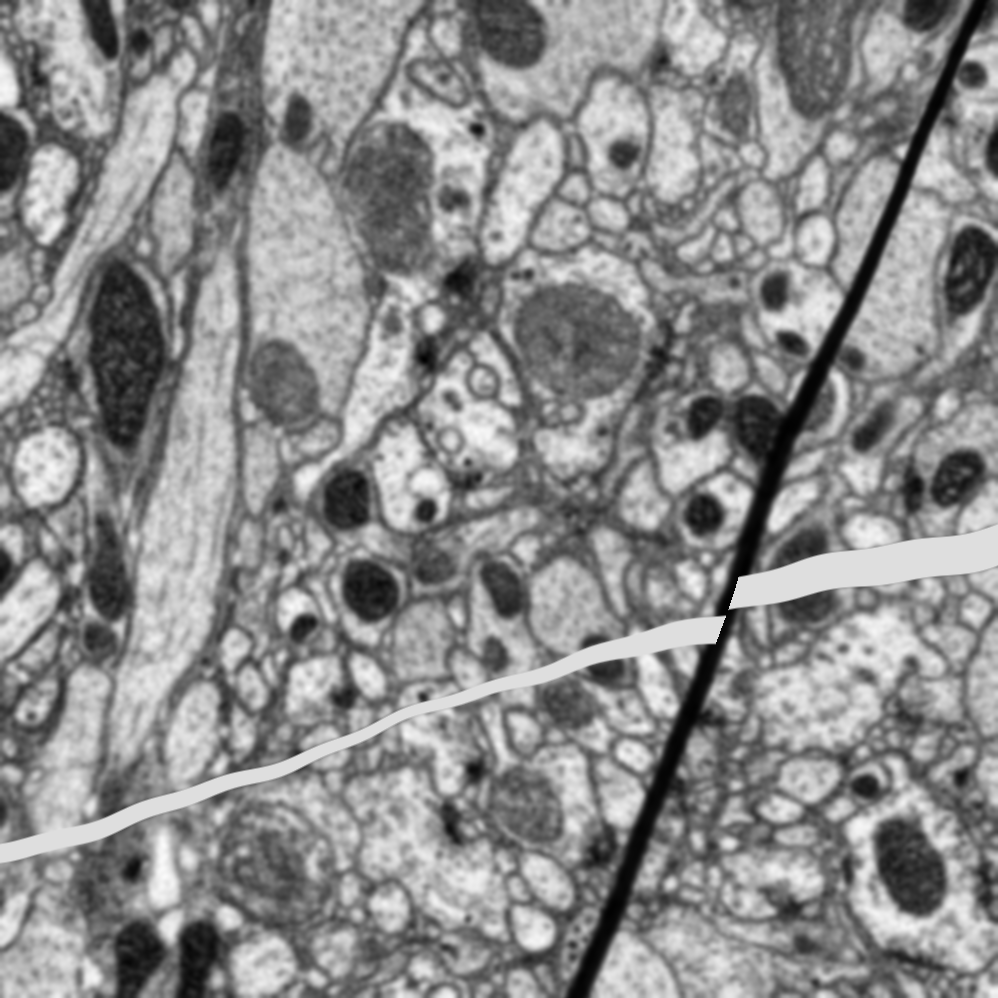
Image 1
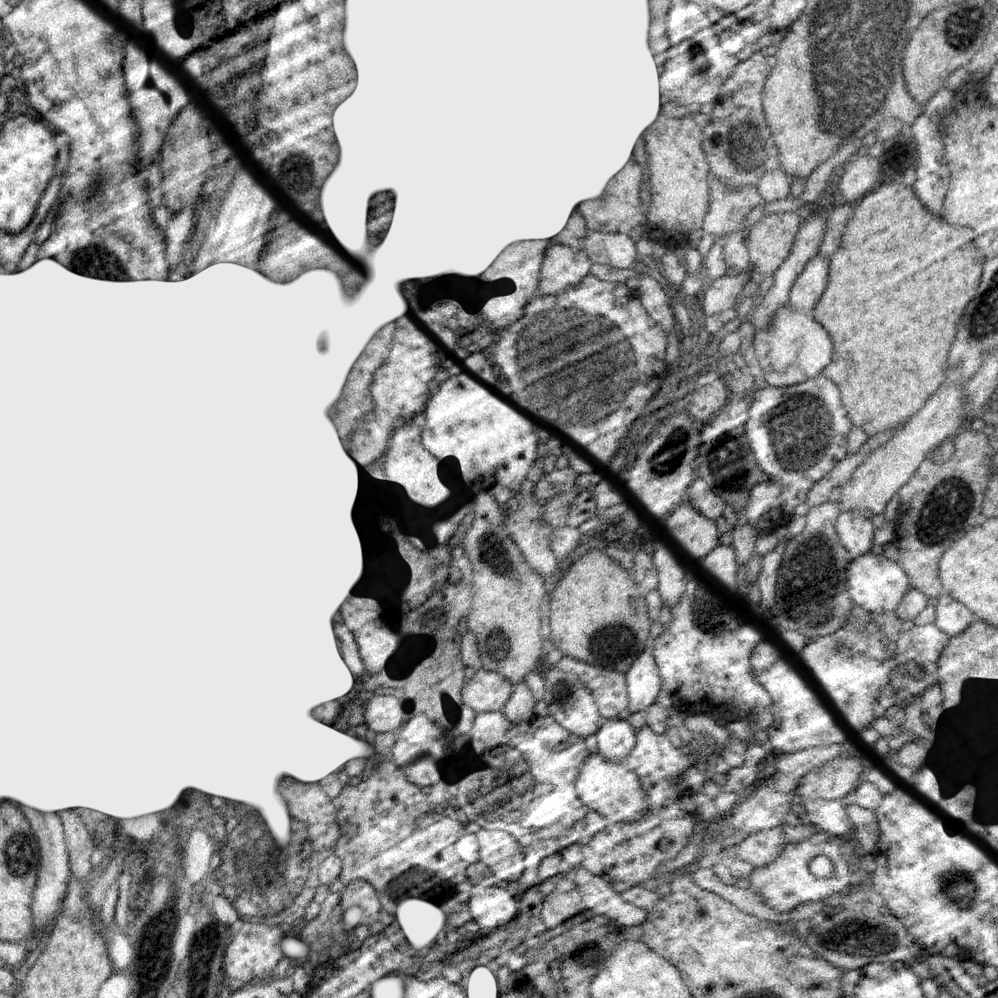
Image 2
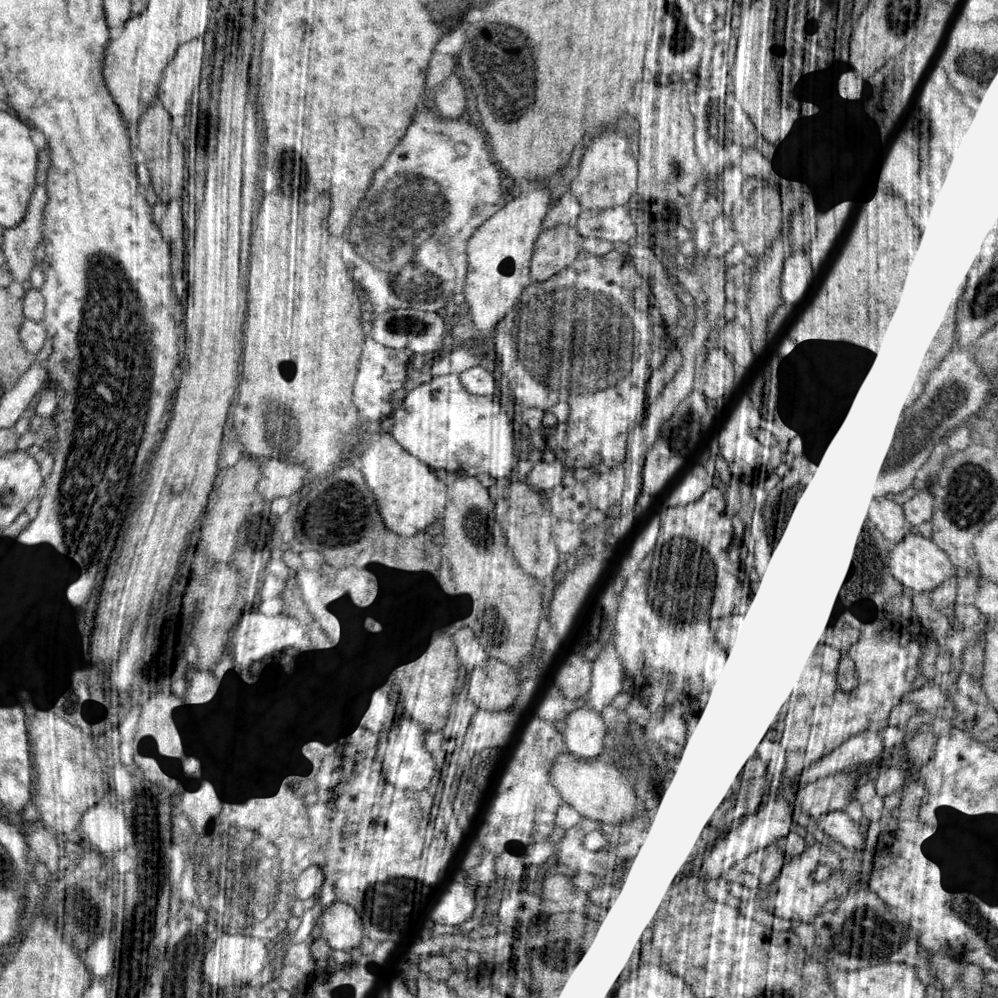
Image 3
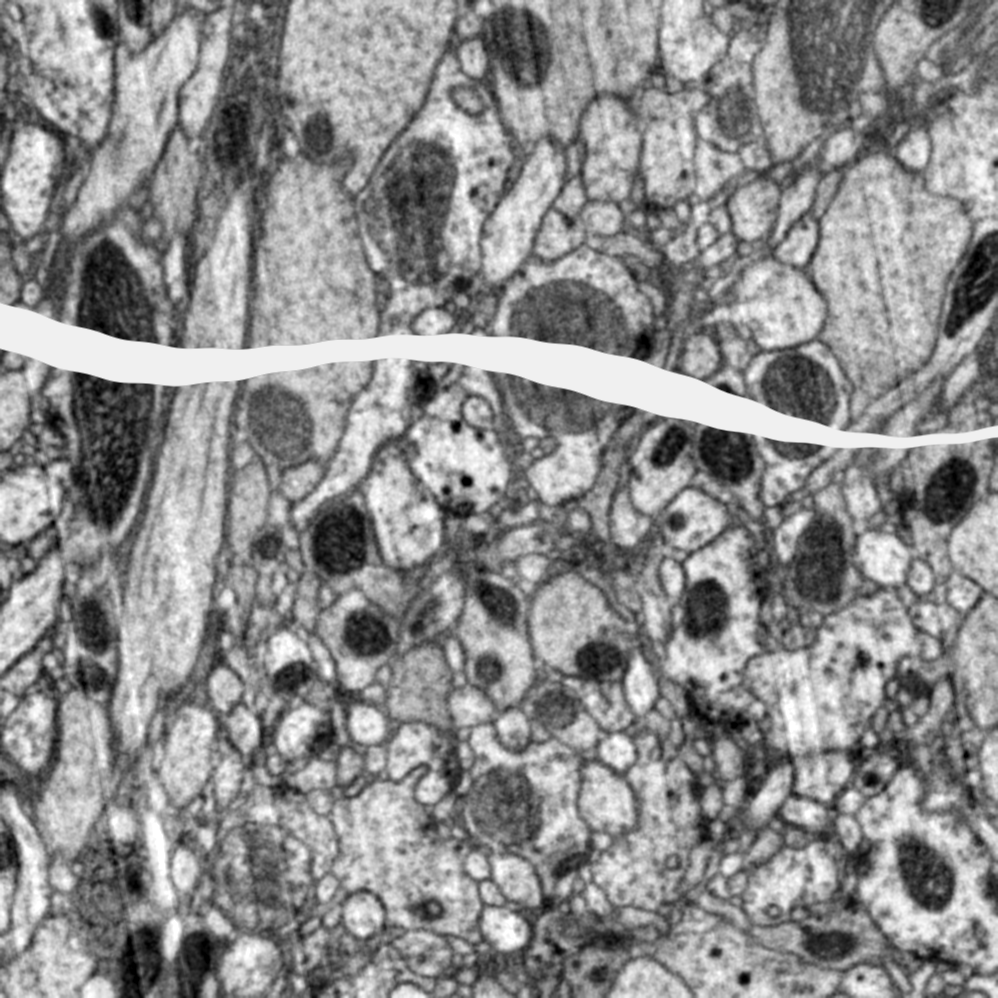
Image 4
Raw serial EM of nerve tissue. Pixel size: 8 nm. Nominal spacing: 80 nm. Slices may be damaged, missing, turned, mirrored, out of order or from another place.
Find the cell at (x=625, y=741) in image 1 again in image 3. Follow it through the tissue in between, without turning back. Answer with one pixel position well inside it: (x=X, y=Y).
(x=585, y=732)

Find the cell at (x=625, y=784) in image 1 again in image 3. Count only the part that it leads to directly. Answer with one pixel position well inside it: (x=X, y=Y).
(x=597, y=789)

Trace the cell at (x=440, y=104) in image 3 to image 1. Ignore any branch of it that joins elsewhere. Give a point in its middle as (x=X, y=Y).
(x=447, y=32)

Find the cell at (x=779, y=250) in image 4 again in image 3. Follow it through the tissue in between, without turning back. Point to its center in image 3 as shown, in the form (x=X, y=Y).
(x=798, y=270)

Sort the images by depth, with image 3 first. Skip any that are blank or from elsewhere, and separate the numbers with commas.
3, 2, 4, 1

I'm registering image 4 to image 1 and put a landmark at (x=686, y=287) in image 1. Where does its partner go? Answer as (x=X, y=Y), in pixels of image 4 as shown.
(x=667, y=279)

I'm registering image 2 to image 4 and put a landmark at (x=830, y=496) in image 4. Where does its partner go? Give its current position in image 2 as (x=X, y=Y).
(x=822, y=516)

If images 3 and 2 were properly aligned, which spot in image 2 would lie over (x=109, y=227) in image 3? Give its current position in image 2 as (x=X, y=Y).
(x=110, y=226)

